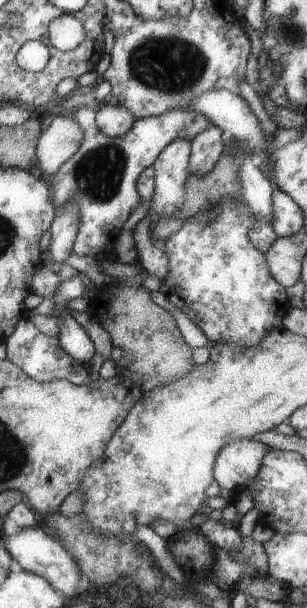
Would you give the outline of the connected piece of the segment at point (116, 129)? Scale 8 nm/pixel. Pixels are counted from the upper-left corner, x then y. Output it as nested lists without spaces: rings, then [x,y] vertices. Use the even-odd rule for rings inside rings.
[[[104,104],[96,110],[97,126],[110,138],[124,136],[129,131],[137,117],[126,107]]]

